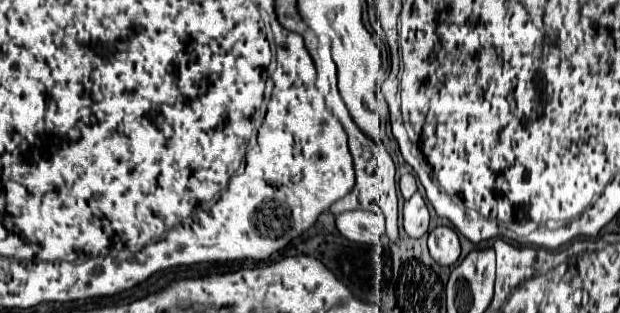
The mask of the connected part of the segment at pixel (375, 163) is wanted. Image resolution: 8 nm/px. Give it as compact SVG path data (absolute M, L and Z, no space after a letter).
M336 104L334 114L336 114L336 118L342 122L342 126L344 126L344 130L346 130L346 134L348 134L348 146L350 146L350 154L352 154L352 158L354 158L356 186L352 188L352 192L350 192L346 198L340 198L338 202L334 202L332 208L330 208L330 212L338 216L338 214L342 214L344 210L356 210L356 208L360 208L360 192L362 192L368 200L376 202L388 218L390 218L392 214L396 216L396 222L390 222L390 224L386 224L386 226L388 226L388 230L396 228L396 242L398 242L398 194L396 194L396 180L394 180L394 162L392 162L390 154L384 150L384 146L376 146L366 134L360 132L360 128L352 122L350 114L346 112L346 108L344 108L342 104Z

